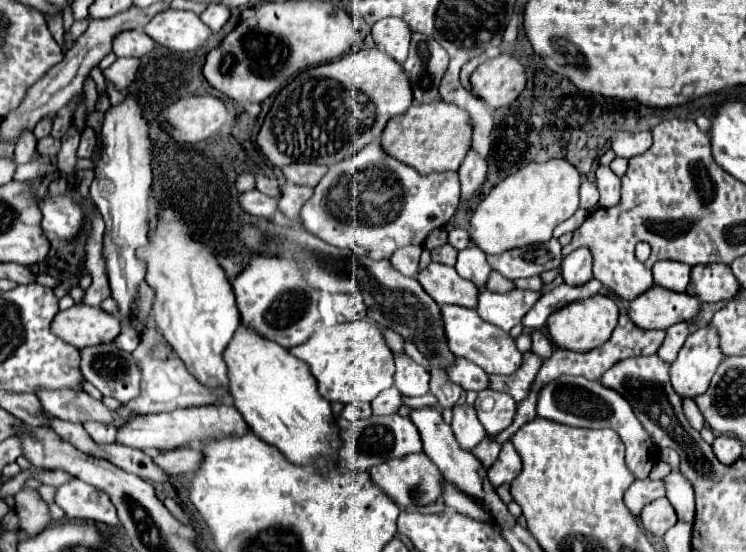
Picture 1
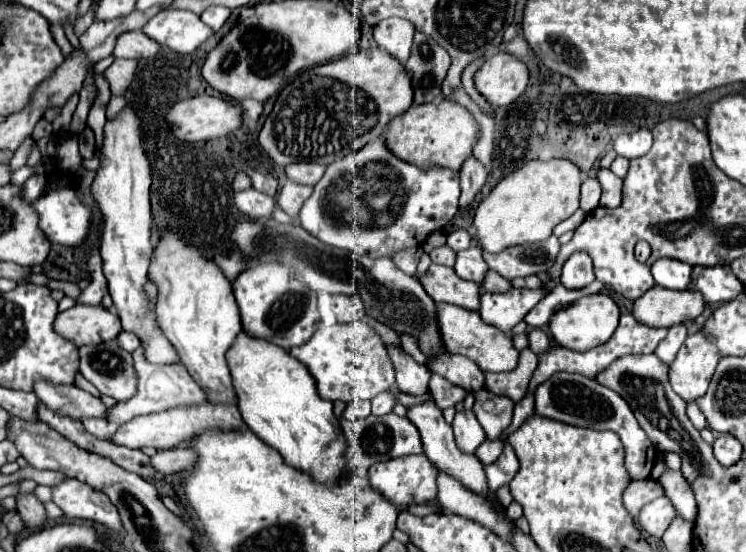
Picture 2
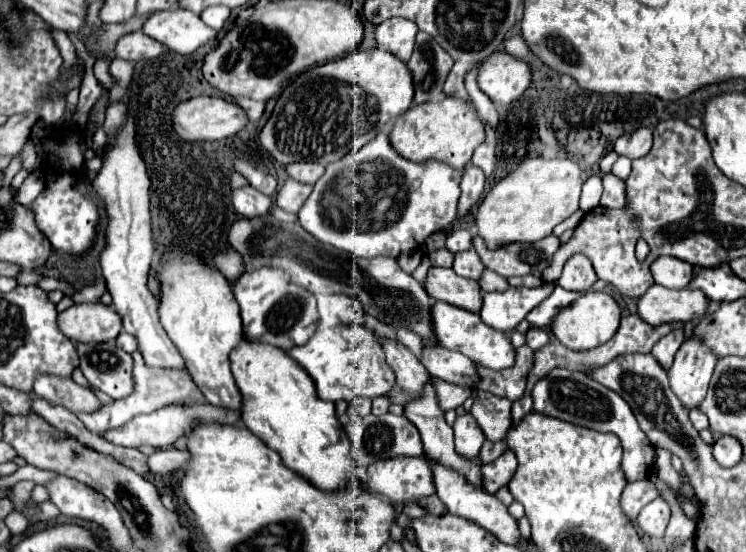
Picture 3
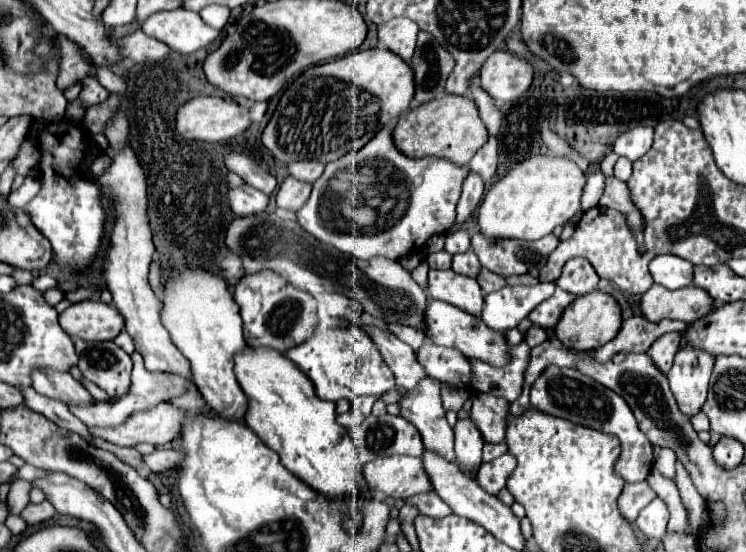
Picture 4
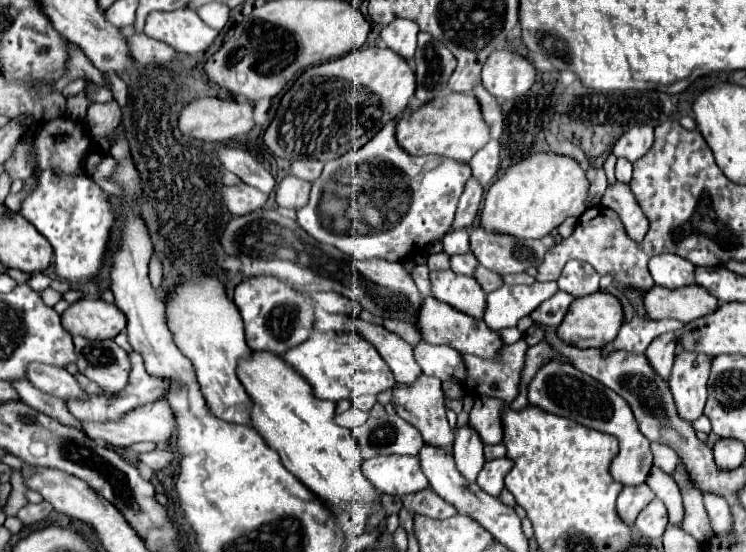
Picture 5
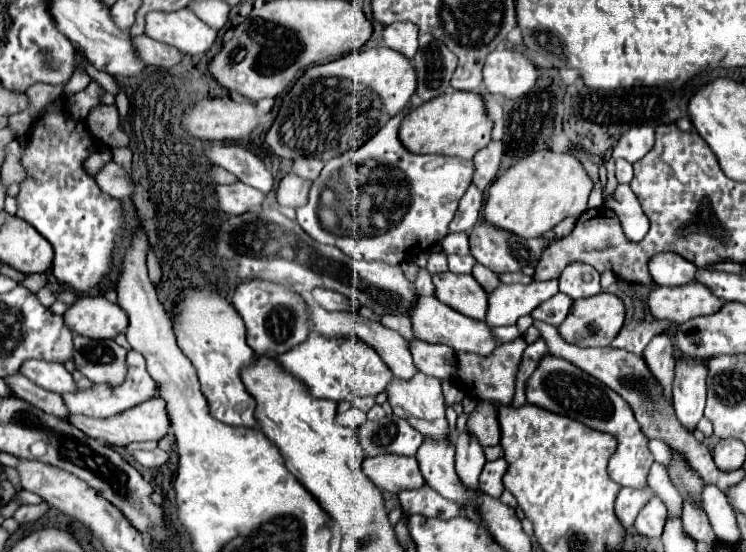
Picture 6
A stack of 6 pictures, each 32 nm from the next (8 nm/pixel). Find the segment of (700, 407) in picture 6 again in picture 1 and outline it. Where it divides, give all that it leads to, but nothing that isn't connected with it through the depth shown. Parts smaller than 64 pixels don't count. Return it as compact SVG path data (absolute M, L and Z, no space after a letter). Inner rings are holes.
M708 326L692 332L678 358L670 364L672 388L684 398L696 398L708 390L708 384L724 354L718 348L716 332Z

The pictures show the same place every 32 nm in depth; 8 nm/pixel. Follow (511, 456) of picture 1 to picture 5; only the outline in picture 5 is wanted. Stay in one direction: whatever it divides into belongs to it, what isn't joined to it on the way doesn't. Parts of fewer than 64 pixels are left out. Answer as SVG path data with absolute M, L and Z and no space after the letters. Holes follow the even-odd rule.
M498 458L498 460L486 462L484 470L480 472L480 488L484 492L488 492L490 496L500 496L508 468L512 468L512 462L508 462L508 458Z

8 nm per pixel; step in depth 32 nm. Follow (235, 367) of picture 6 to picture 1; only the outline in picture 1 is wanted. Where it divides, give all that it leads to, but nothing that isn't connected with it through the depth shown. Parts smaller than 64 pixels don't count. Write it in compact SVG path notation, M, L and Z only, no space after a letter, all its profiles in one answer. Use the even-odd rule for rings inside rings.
M176 218L156 222L150 234L150 246L148 250L140 250L140 258L148 266L146 282L156 290L152 314L162 336L200 384L212 390L222 388L230 394L228 368L222 354L240 326L240 314L224 270L204 246L188 238L188 226L176 222Z

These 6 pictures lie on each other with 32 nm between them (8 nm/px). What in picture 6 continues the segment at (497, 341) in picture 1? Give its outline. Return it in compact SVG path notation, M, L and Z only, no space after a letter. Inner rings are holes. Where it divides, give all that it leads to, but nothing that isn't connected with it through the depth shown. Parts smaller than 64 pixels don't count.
M416 296L416 302L412 304L408 318L412 322L412 332L418 340L424 342L432 342L432 344L446 344L454 350L462 350L462 352L474 352L480 356L488 356L494 348L496 348L496 340L490 332L490 328L484 322L472 320L456 310L452 310L450 306L442 304L436 296Z

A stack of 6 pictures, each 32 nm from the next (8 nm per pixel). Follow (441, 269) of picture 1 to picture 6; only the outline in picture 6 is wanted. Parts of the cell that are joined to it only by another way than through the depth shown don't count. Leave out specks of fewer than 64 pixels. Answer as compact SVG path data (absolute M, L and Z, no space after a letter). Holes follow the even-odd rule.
M436 274L432 278L436 286L436 296L440 302L460 310L460 314L468 314L468 318L476 318L480 322L486 320L488 312L488 292L474 280L472 274Z

